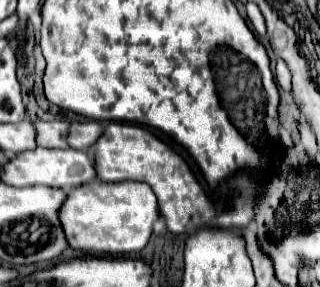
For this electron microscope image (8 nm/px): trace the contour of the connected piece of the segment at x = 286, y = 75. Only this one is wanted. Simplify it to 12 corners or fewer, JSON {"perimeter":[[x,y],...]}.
{"perimeter":[[276,59],[276,81],[290,89],[290,71],[282,59]]}

